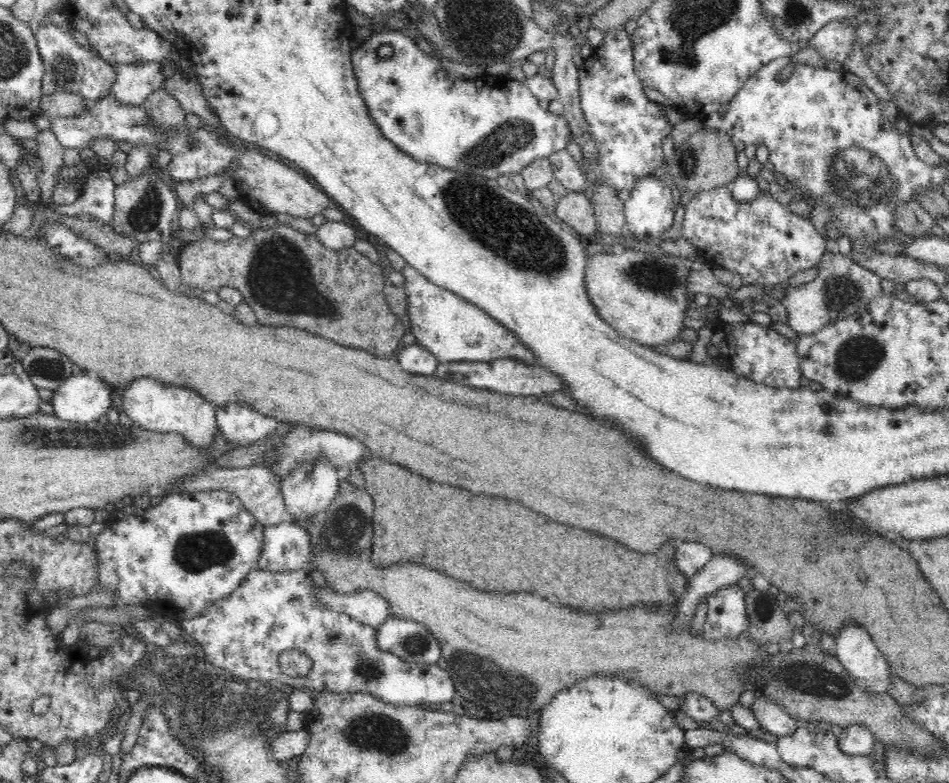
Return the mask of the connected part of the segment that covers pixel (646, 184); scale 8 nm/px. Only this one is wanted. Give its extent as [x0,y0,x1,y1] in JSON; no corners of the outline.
[623,175,674,240]

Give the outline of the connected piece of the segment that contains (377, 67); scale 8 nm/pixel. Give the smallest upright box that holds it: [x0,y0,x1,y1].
[351,30,572,181]

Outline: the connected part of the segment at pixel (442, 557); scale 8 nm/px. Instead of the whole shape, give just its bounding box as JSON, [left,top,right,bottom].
[359,456,687,612]

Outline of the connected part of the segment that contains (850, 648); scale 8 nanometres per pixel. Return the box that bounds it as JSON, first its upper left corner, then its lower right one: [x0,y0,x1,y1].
[835,626,890,694]

